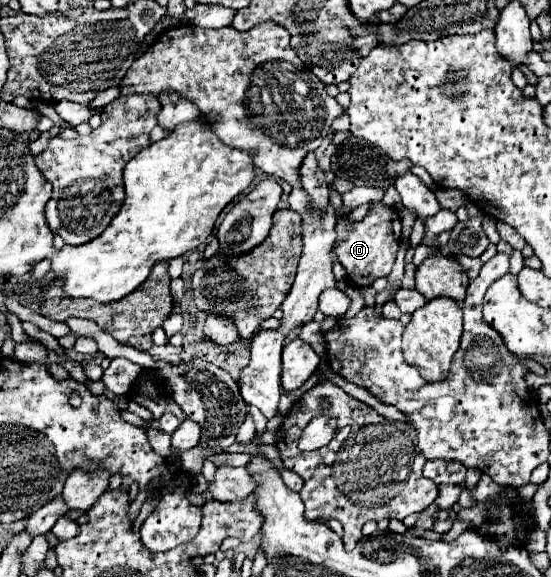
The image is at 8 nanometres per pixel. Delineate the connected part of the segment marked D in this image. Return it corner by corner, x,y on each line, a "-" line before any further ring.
333,192
331,196
331,204
337,212
337,242
333,246
333,254
337,256
337,260
343,264
343,268
347,270
347,278
363,288
363,286
371,286
377,278
387,276
393,268
397,250
399,250
399,240
401,240
401,218
397,214
397,210
383,206
381,202
373,204
367,212
367,216
361,222
353,222
347,214
341,214
341,194

